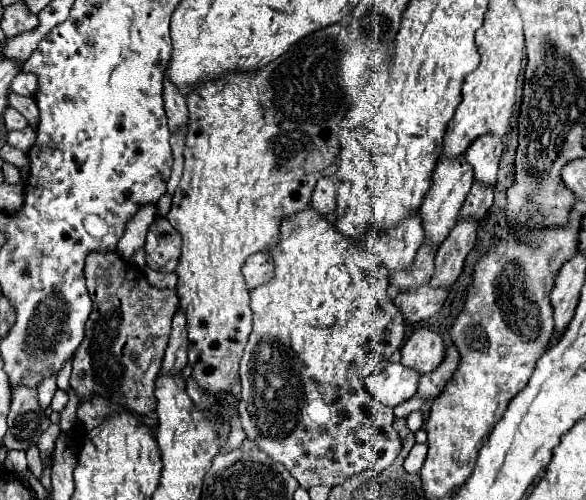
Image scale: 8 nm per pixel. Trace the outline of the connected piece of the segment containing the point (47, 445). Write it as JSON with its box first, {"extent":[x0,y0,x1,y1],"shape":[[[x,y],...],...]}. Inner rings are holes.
{"extent":[38,425,62,469],"shape":[[[50,425],[42,435],[40,435],[40,439],[38,439],[38,449],[40,449],[40,459],[42,459],[42,463],[44,463],[44,469],[48,467],[48,453],[52,453],[52,449],[54,449],[54,439],[58,439],[58,433],[62,433],[60,431],[60,425]]]}

